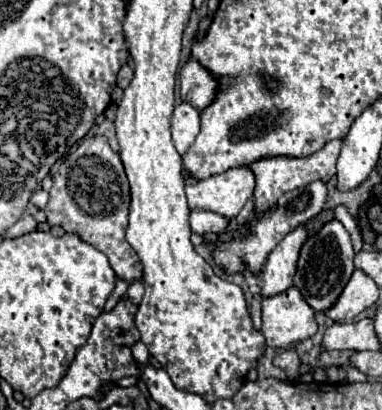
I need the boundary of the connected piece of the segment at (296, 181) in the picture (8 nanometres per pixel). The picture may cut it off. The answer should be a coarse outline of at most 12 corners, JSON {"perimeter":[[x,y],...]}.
{"perimeter":[[339,139],[311,157],[249,165],[257,177],[255,213],[313,181],[335,175]]}

